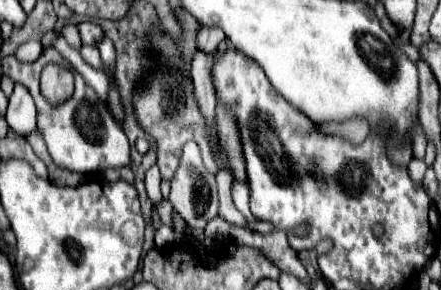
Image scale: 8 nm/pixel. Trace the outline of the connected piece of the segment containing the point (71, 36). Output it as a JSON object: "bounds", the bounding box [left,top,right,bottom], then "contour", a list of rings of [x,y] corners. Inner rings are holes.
{"bounds":[61,23,81,49],"contour":[[[73,23],[63,25],[61,35],[65,37],[65,41],[67,41],[67,43],[69,43],[73,49],[79,49],[79,47],[81,47],[81,39],[79,39],[79,35],[77,35],[77,27],[75,27]]]}

